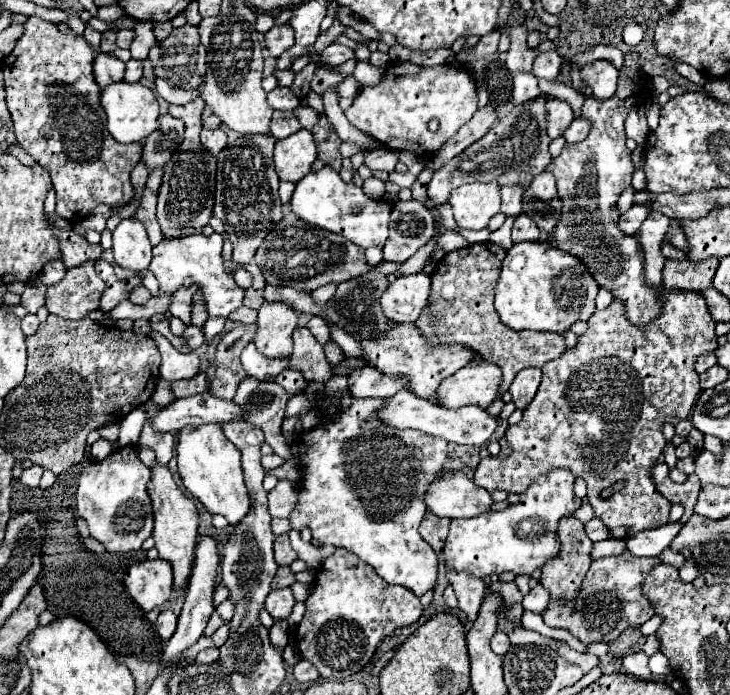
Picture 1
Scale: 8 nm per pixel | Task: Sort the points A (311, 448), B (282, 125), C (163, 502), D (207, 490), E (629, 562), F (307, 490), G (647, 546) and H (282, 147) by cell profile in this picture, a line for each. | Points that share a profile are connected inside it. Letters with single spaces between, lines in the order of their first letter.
A F
B
C
D
E
G
H

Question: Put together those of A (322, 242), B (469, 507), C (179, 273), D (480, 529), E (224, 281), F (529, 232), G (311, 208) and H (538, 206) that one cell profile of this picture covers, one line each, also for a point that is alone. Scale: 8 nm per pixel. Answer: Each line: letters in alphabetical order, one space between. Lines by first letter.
A
B
C E
D
F
G
H

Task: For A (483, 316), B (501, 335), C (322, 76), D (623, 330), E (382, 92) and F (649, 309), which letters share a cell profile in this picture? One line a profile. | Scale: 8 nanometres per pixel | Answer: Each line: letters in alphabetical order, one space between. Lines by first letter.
A B
C
D
E
F

